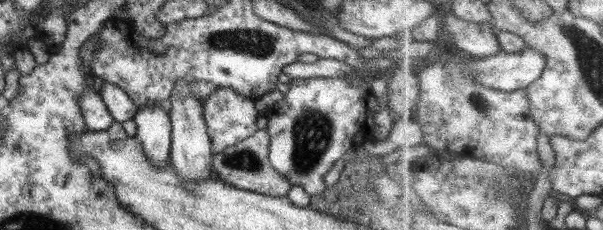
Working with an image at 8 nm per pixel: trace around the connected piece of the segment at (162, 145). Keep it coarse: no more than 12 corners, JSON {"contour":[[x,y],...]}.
{"contour":[[155,105],[133,116],[152,166],[170,164],[171,120]]}

